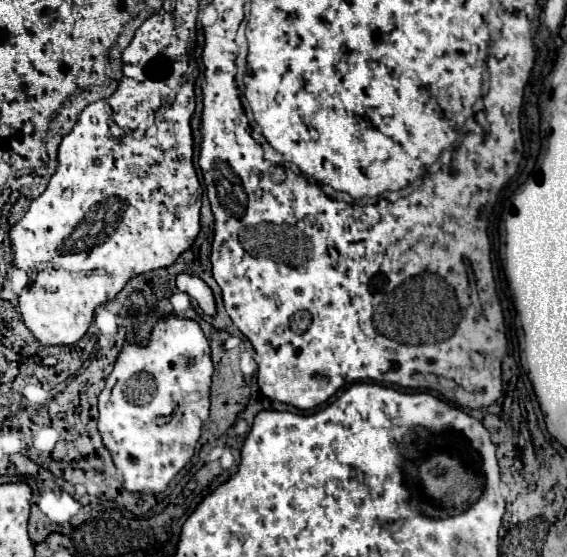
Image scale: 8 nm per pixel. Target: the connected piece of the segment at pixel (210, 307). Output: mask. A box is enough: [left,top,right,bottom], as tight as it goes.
[176,273,216,315]

